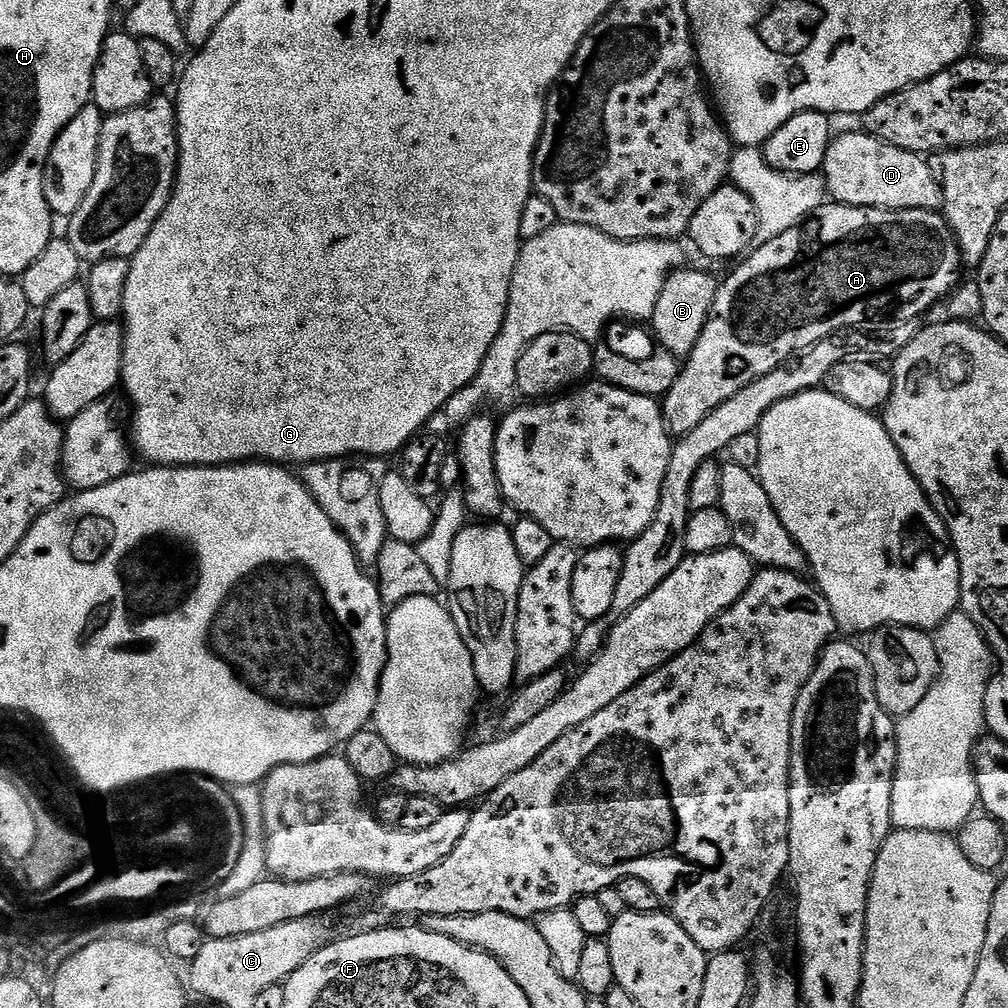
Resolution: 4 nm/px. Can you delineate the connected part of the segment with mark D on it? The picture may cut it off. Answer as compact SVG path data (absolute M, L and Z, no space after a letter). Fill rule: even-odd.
M863 130L833 139L826 150L822 175L827 195L851 208L935 209L940 198L940 185L921 153L890 146Z

